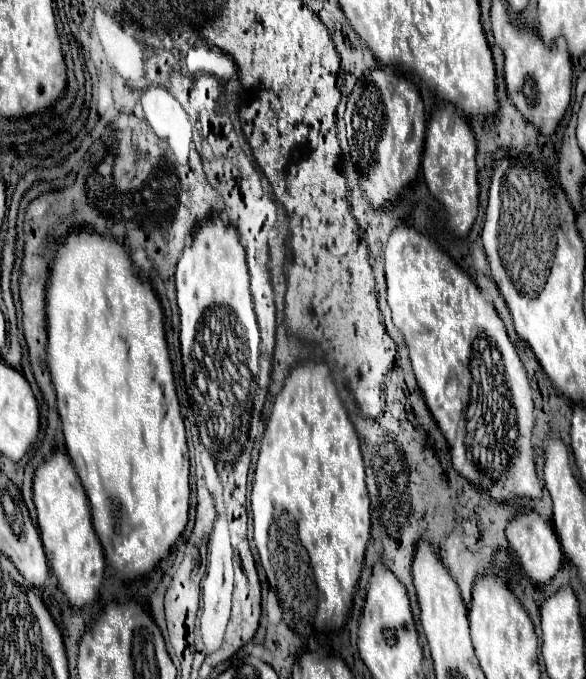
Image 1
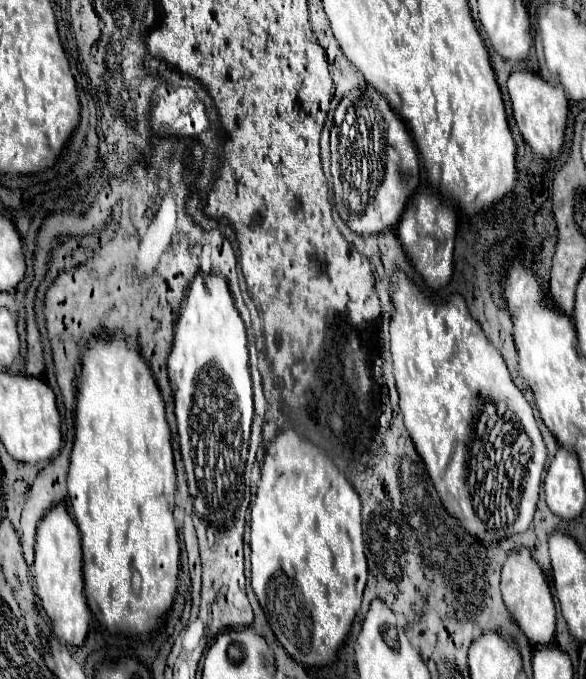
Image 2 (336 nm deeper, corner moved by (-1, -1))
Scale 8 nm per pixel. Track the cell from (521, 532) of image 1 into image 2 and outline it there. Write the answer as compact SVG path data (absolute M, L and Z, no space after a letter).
M518 549L508 555L504 567L502 567L502 583L500 583L502 599L506 609L510 611L512 619L520 627L520 631L526 635L530 645L550 645L554 641L556 631L556 609L554 599L550 593L550 585L538 567L538 563L532 559L528 549Z

